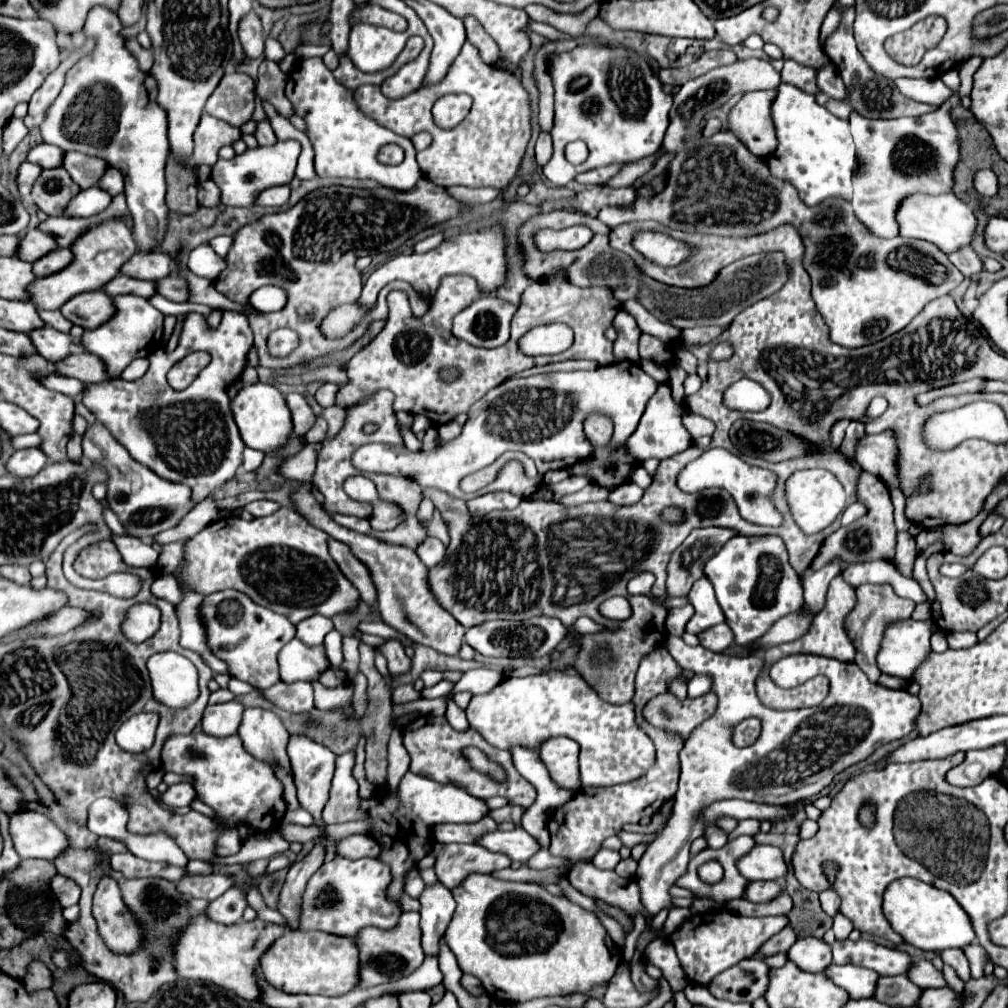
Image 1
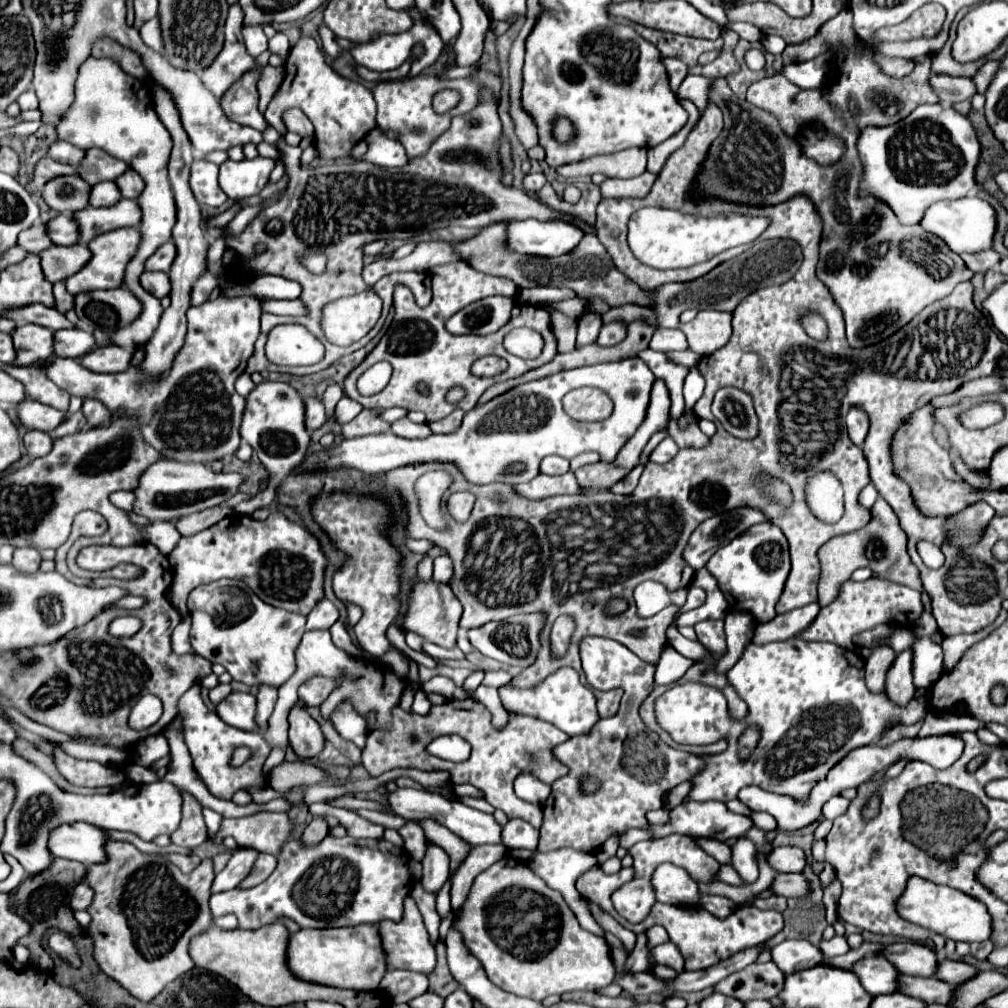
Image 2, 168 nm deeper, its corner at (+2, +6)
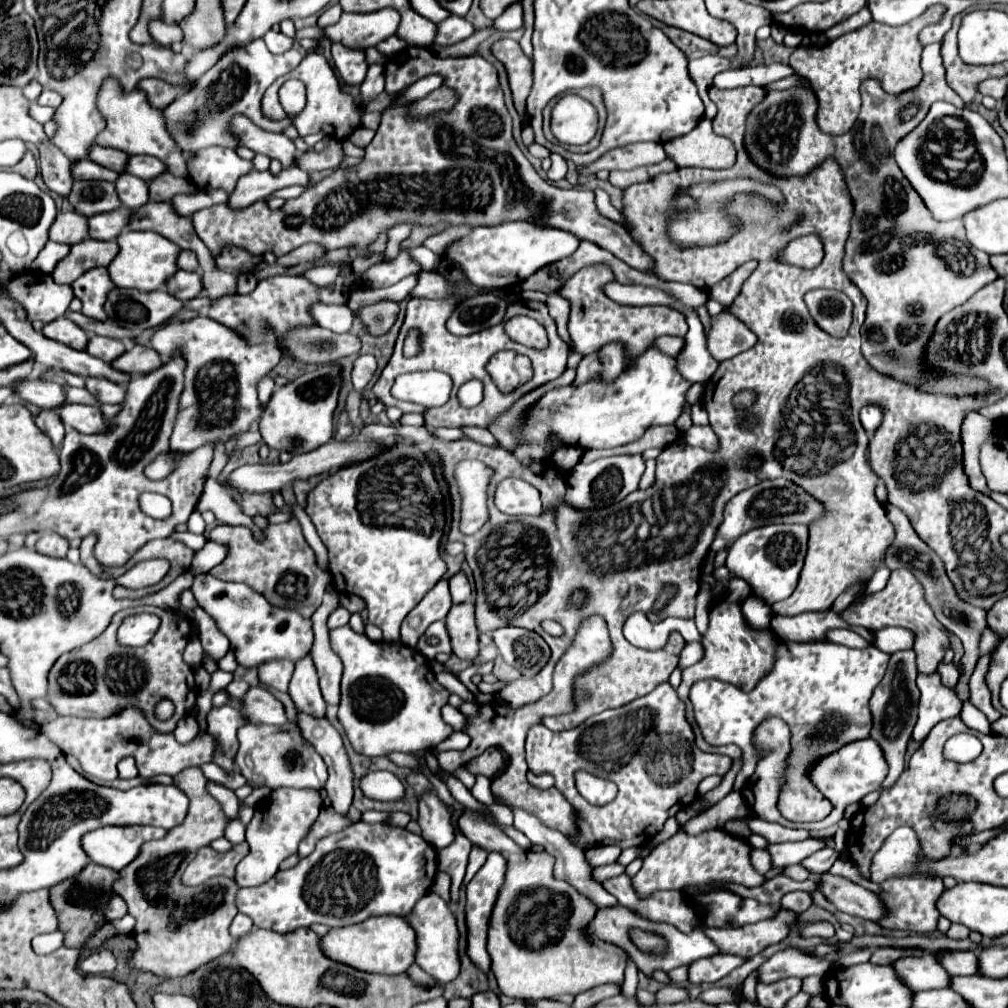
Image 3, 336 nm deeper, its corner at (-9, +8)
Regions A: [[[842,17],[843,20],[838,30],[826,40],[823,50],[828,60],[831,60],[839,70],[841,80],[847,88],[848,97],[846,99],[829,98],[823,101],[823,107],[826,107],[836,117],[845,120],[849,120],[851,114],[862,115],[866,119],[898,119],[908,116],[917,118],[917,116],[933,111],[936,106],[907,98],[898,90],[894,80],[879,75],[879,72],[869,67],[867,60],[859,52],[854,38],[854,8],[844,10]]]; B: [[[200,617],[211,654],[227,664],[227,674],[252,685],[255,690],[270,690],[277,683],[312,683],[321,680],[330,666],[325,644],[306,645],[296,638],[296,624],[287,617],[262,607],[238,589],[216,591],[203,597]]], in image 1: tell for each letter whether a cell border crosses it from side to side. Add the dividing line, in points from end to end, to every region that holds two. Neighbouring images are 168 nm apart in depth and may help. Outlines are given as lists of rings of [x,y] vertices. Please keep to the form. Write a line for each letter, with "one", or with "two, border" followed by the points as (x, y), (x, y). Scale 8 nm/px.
A: one
B: two, border (295, 638), (289, 640), (277, 654), (279, 675), (282, 681)

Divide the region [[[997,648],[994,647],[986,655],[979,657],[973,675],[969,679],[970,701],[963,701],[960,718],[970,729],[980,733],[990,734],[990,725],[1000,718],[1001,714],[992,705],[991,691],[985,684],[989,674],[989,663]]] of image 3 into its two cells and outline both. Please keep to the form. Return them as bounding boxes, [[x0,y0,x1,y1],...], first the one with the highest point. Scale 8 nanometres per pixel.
[[969,647,1001,724],[960,701,992,735]]

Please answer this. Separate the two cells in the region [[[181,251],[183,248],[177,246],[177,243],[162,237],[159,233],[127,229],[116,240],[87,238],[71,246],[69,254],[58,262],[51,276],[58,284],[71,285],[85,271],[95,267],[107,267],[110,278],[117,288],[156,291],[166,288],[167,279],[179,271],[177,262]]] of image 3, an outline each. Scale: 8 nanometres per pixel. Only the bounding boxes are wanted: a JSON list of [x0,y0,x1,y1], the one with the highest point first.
[[107,229,183,291],[51,239,119,285]]

